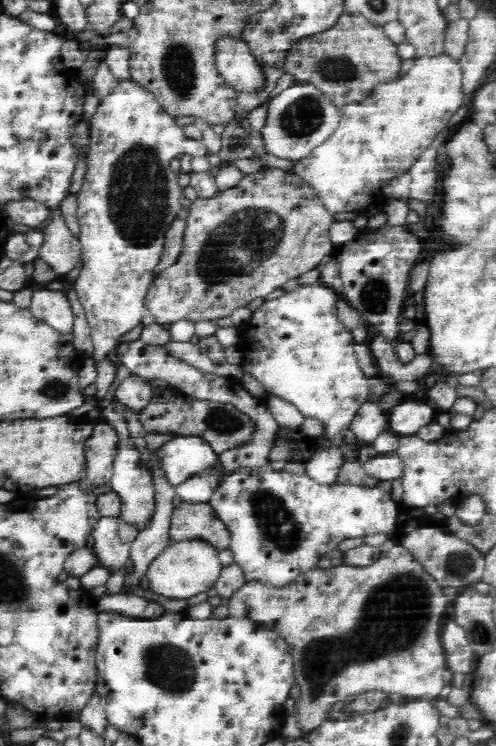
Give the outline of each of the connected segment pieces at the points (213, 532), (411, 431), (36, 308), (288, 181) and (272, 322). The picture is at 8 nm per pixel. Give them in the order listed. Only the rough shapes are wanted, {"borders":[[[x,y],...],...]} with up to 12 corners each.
{"borders":[[[209,502],[172,512],[170,543],[200,539],[229,548],[230,531]],[[406,396],[390,410],[388,430],[416,435],[438,410],[420,396]],[[33,292],[28,308],[58,332],[72,331],[66,293]],[[289,171],[191,202],[158,324],[230,317],[312,270],[335,221]],[[299,285],[240,326],[241,366],[324,421],[368,401],[339,294]]]}

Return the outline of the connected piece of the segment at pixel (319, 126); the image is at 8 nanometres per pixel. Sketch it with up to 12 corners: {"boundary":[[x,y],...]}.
{"boundary":[[312,84],[271,98],[264,153],[299,162],[332,135],[339,108]]}

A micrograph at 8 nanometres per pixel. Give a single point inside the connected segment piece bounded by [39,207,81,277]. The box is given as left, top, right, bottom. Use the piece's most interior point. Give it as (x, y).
(60, 250)

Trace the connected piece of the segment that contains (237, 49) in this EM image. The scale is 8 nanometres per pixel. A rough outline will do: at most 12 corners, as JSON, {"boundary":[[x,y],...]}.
{"boundary":[[216,42],[216,68],[237,93],[266,88],[248,45]]}

